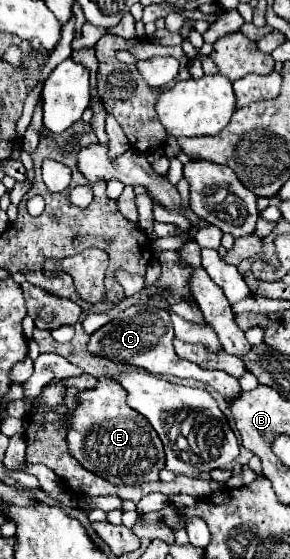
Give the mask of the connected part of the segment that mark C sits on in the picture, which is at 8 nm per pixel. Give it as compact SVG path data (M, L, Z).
M130 306L124 312L120 312L112 322L108 322L100 330L96 330L90 336L88 346L90 346L92 354L102 354L104 358L114 358L114 362L146 368L150 374L200 380L204 384L210 384L212 388L216 388L224 398L232 398L234 394L238 394L240 384L236 378L232 378L230 374L220 372L220 370L202 370L200 366L194 366L192 362L180 360L174 352L172 340L174 340L174 330L172 330L172 322L170 322L170 316L166 310L160 310L160 308L142 310L142 308Z

